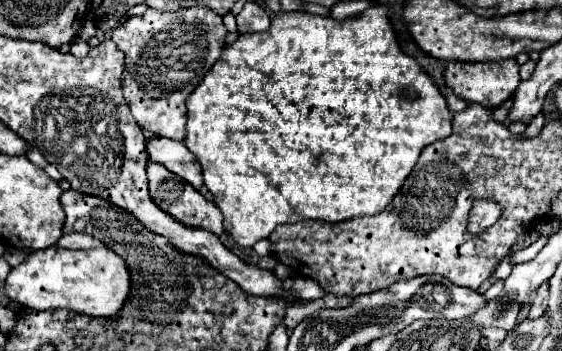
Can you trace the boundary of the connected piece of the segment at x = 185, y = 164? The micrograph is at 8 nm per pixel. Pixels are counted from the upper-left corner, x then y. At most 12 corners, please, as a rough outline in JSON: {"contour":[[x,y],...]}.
{"contour":[[163,136],[147,140],[151,162],[201,188],[201,168],[187,146]]}

